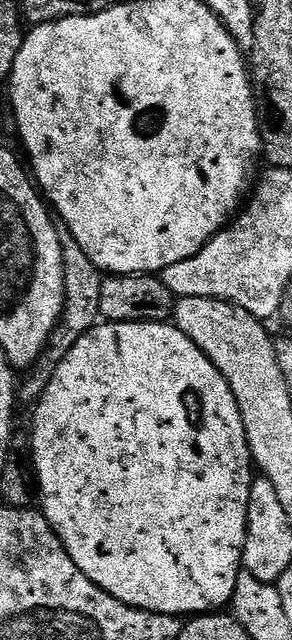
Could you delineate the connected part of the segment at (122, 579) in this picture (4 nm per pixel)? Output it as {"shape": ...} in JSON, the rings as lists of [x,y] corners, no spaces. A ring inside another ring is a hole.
{"shape":[[[107,321],[101,322],[92,330],[87,331],[78,341],[78,345],[74,345],[74,349],[70,349],[70,353],[66,353],[66,357],[58,365],[54,377],[50,377],[50,385],[46,385],[46,393],[42,393],[42,397],[35,403],[34,411],[36,411],[36,416],[32,419],[30,458],[34,468],[34,479],[38,484],[38,499],[39,502],[40,499],[44,502],[42,504],[44,516],[48,519],[48,523],[54,529],[56,536],[62,541],[66,553],[70,553],[74,565],[78,565],[78,569],[82,569],[82,573],[86,573],[86,577],[90,577],[90,581],[94,581],[94,585],[98,585],[103,591],[110,593],[110,597],[143,611],[153,611],[159,615],[199,617],[205,613],[216,613],[227,608],[231,604],[234,585],[238,581],[244,562],[244,542],[247,539],[247,506],[254,480],[254,464],[246,441],[246,429],[242,425],[242,413],[238,409],[238,401],[234,401],[234,393],[230,389],[226,377],[222,377],[222,373],[218,373],[218,369],[206,357],[206,353],[202,353],[202,349],[198,349],[198,345],[194,345],[194,341],[190,341],[190,337],[186,337],[186,333],[182,333],[180,328],[171,322],[113,324]]]}

